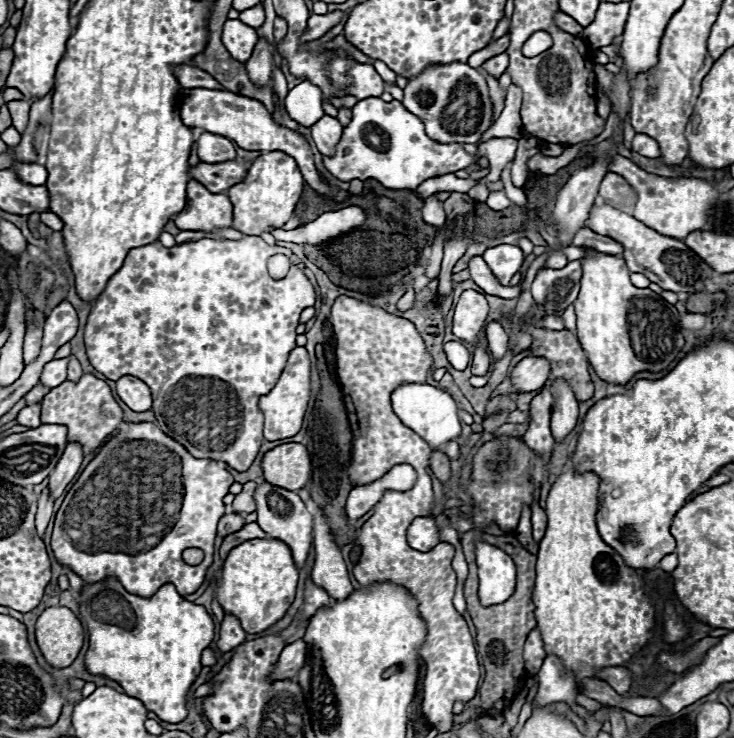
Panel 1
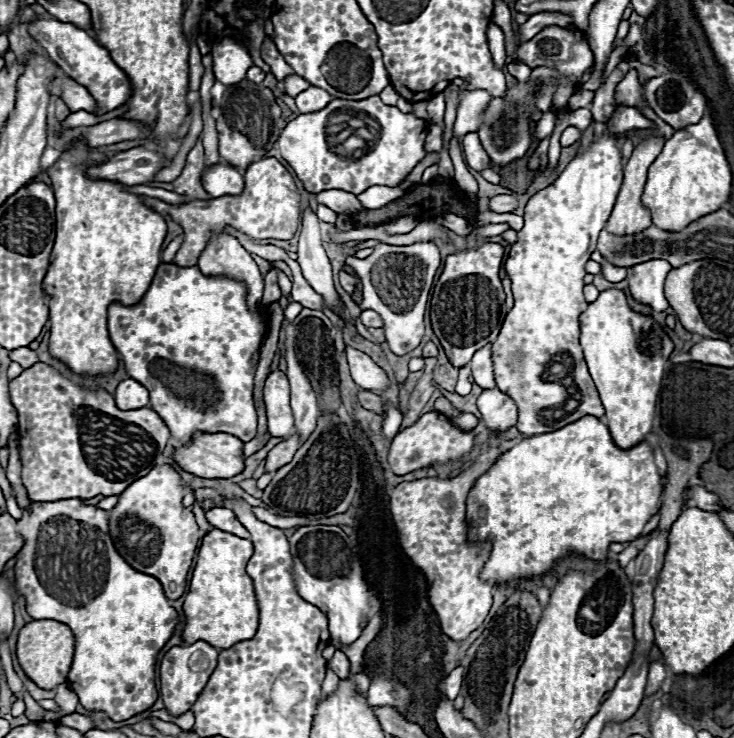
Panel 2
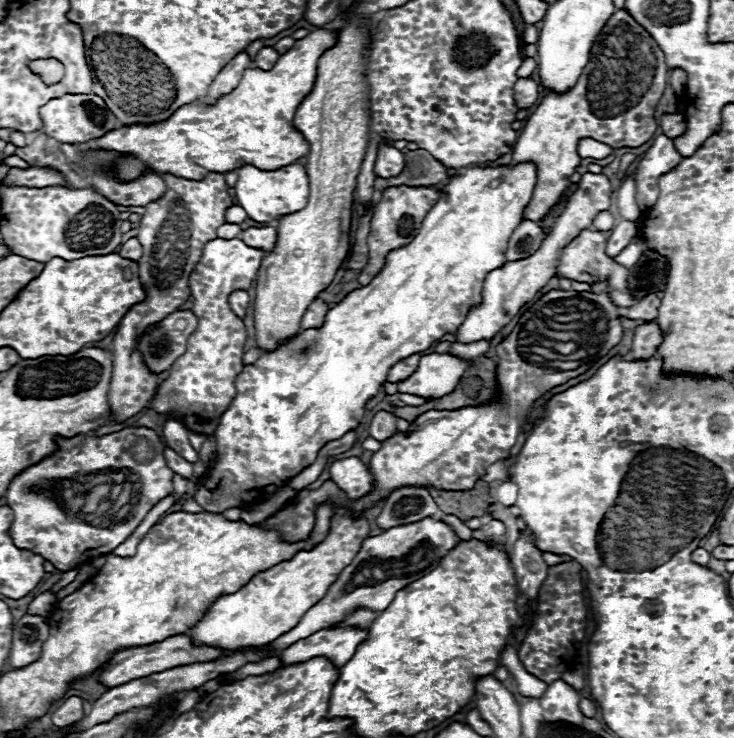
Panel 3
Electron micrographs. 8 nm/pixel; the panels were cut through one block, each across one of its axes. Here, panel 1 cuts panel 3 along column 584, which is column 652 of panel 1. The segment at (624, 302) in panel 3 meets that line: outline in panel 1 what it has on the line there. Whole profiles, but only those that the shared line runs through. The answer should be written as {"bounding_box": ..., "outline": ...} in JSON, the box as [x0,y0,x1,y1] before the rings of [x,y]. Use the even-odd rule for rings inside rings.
{"bounding_box":[588,204,716,292],"outline":[[[608,204],[592,206],[590,218],[588,218],[588,228],[592,228],[592,232],[596,232],[596,234],[612,236],[614,240],[618,240],[624,246],[624,260],[626,260],[626,266],[630,268],[630,272],[640,272],[640,274],[648,276],[650,282],[658,284],[662,290],[670,290],[670,292],[704,290],[706,284],[716,274],[682,240],[676,240],[670,236],[660,236],[658,232],[650,230],[646,224],[642,224],[634,216],[620,212]]]}

